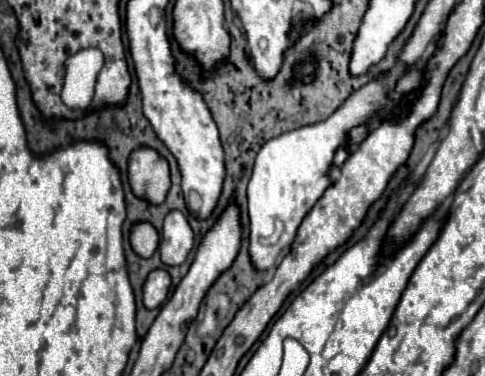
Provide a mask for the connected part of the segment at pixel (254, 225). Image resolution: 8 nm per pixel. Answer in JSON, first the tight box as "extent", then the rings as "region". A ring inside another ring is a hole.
{"extent":[248,72,396,270],"region":[[[392,72],[382,74],[380,78],[370,80],[368,84],[364,84],[362,88],[358,88],[356,92],[352,92],[344,104],[324,122],[316,122],[286,134],[280,134],[272,140],[268,140],[262,150],[256,156],[254,162],[254,170],[248,182],[248,216],[250,216],[250,244],[248,244],[248,252],[250,252],[250,262],[256,270],[270,270],[278,256],[282,254],[284,248],[288,248],[294,238],[296,238],[296,230],[300,226],[300,222],[304,220],[304,216],[312,210],[312,206],[322,198],[324,190],[328,186],[332,186],[332,168],[334,168],[334,154],[338,148],[346,148],[350,152],[348,146],[348,132],[356,126],[362,124],[370,124],[374,120],[378,120],[382,116],[382,110],[386,110],[390,106],[390,98],[388,94],[394,90],[396,86],[396,76]]]}

